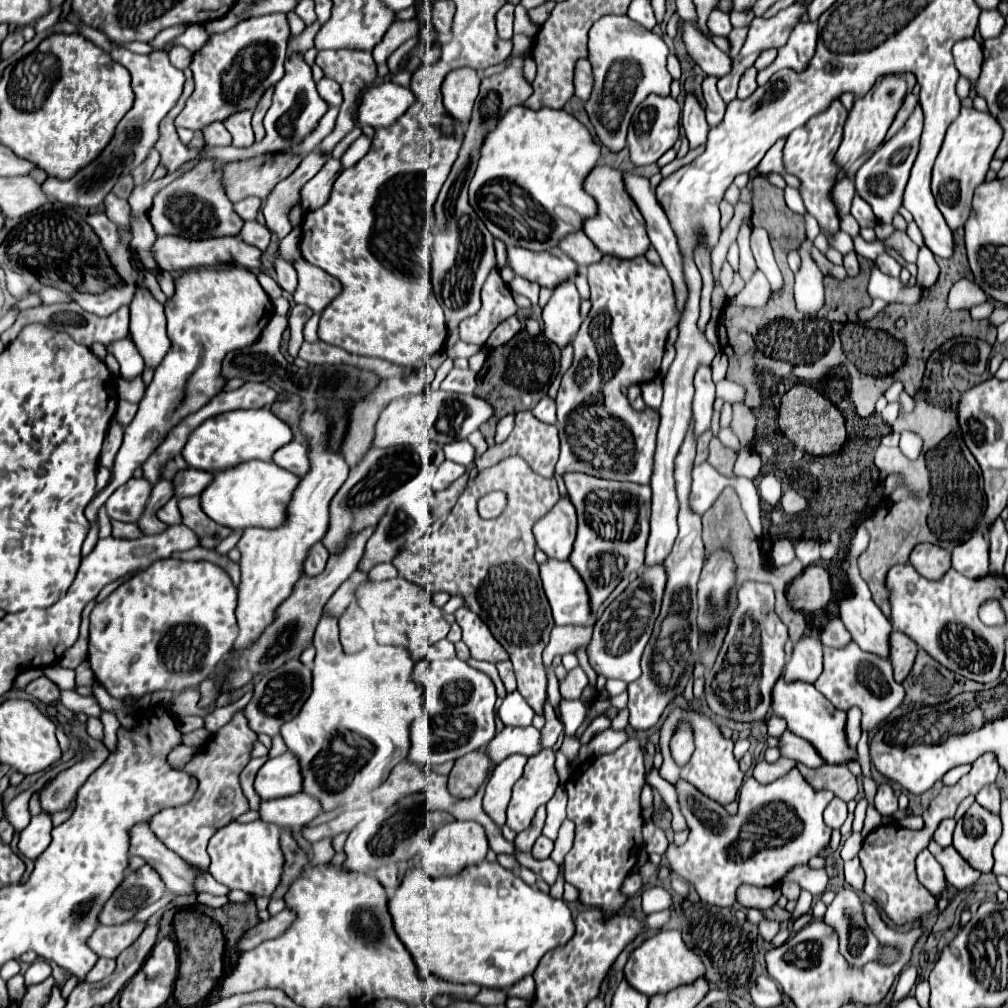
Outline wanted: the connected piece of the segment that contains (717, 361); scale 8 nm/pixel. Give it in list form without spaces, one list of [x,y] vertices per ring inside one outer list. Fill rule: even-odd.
[[[719,352],[713,362],[711,362],[711,368],[713,368],[713,382],[719,382],[725,378],[725,372],[727,372],[727,356],[723,352]]]

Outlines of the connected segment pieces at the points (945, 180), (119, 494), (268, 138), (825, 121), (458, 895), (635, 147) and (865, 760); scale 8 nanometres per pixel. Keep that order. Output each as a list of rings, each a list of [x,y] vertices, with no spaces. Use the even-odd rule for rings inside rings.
[[[963,108],[959,118],[949,126],[943,148],[933,166],[933,196],[937,200],[937,208],[945,216],[949,228],[955,232],[965,226],[971,214],[973,192],[979,184],[985,182],[985,174],[989,170],[989,162],[1001,142],[1003,130],[999,122],[989,112],[979,112],[973,108]]]
[[[131,478],[107,498],[105,510],[113,520],[137,522],[149,500],[149,494],[151,494],[151,484],[145,478]]]
[[[293,56],[289,62],[285,62],[285,76],[275,84],[275,94],[273,94],[273,104],[265,114],[265,138],[261,142],[255,142],[249,148],[237,148],[237,146],[209,146],[205,144],[201,148],[201,154],[205,154],[205,158],[215,158],[219,162],[231,162],[231,160],[243,160],[243,158],[251,158],[263,152],[283,152],[283,150],[291,150],[293,146],[299,146],[319,124],[319,120],[325,116],[325,112],[329,110],[327,102],[323,102],[323,98],[319,98],[319,92],[315,88],[313,76],[311,76],[311,68],[305,64],[305,60],[301,56]]]
[[[837,100],[829,106],[827,112],[811,118],[811,122],[807,122],[807,126],[803,126],[799,130],[793,130],[793,134],[787,138],[785,148],[783,148],[785,170],[789,174],[797,176],[803,182],[805,206],[807,206],[809,214],[813,214],[817,218],[819,226],[825,228],[827,232],[837,232],[839,230],[839,216],[837,216],[837,210],[835,210],[835,206],[829,198],[829,192],[831,192],[835,176],[839,172],[837,164],[833,162],[833,156],[835,156],[835,152],[841,144],[845,120],[847,120],[847,110]]]
[[[487,860],[481,862],[479,866],[471,866],[467,868],[463,874],[455,876],[455,878],[429,878],[421,868],[413,868],[407,872],[407,876],[403,878],[401,886],[397,888],[395,896],[389,898],[389,910],[391,910],[391,916],[393,916],[393,924],[395,924],[395,930],[401,938],[401,942],[407,946],[407,950],[411,952],[411,956],[415,958],[417,966],[419,966],[419,974],[421,976],[439,976],[443,980],[449,980],[449,982],[459,982],[459,984],[479,984],[479,986],[485,986],[485,988],[499,988],[499,990],[507,990],[511,988],[513,984],[517,984],[519,980],[523,980],[525,976],[533,974],[539,960],[543,958],[543,954],[559,948],[559,946],[565,946],[569,942],[569,938],[573,938],[575,934],[575,922],[573,922],[573,916],[571,916],[571,910],[567,908],[567,904],[563,900],[557,900],[533,886],[527,886],[515,872],[507,870],[507,868],[501,868],[497,862],[495,864],[489,864]]]
[[[649,94],[647,100],[637,106],[631,126],[629,126],[629,136],[627,136],[627,146],[631,152],[631,162],[635,166],[647,166],[657,162],[679,138],[679,126],[681,126],[681,106],[675,98],[671,96],[659,96],[659,94]]]
[[[862,731],[861,738],[857,745],[857,756],[864,776],[872,779],[872,765],[870,762],[869,739],[867,731]]]

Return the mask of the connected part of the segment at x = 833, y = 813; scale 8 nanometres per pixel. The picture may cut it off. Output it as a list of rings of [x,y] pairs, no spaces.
[[[834,797],[825,808],[825,824],[829,828],[841,828],[848,816],[847,804],[841,798]]]

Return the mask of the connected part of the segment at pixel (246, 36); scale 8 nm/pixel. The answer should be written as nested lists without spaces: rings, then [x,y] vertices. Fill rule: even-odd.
[[[285,14],[257,16],[225,32],[209,34],[207,42],[193,54],[191,70],[195,90],[189,96],[185,110],[175,118],[175,126],[201,130],[215,120],[223,122],[233,112],[253,110],[263,92],[283,76],[287,38],[289,24]]]

